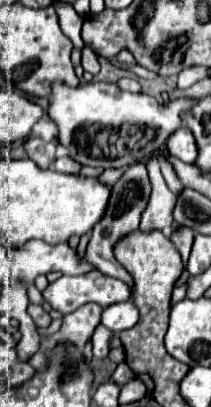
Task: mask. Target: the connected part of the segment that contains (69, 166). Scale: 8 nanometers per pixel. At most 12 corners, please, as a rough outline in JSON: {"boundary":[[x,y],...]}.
{"boundary":[[57,152],[54,169],[60,173],[78,173],[81,165]]}

